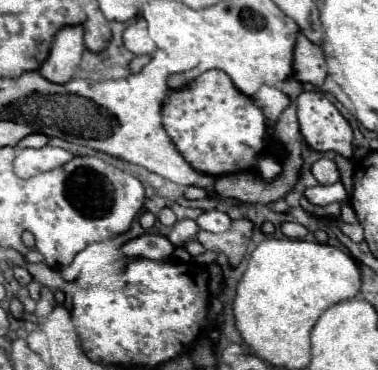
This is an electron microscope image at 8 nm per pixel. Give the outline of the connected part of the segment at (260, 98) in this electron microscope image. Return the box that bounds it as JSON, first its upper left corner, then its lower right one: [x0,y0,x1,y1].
[252,85,290,133]

